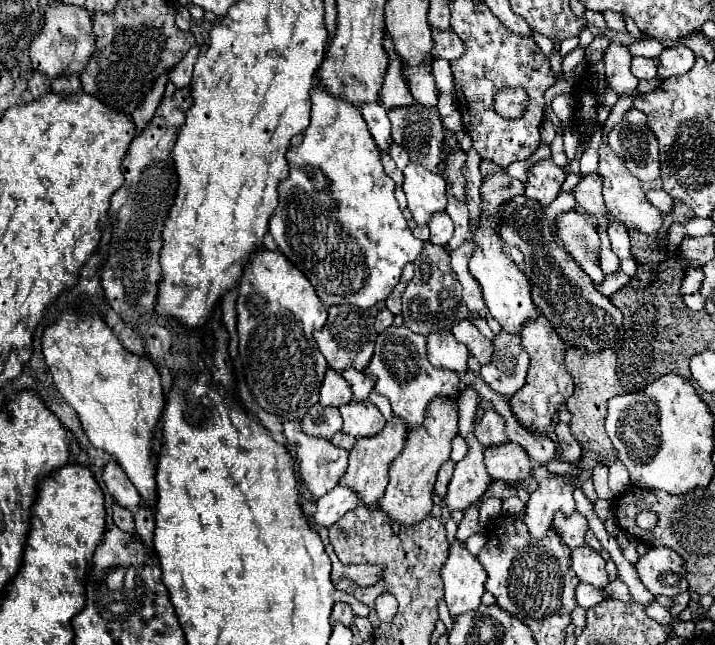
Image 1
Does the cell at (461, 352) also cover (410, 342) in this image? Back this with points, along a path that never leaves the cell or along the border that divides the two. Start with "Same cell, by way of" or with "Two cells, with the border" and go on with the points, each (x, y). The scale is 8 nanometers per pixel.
Two cells, with the border (427, 337), (426, 353), (429, 362), (437, 368), (448, 368), (456, 372)

